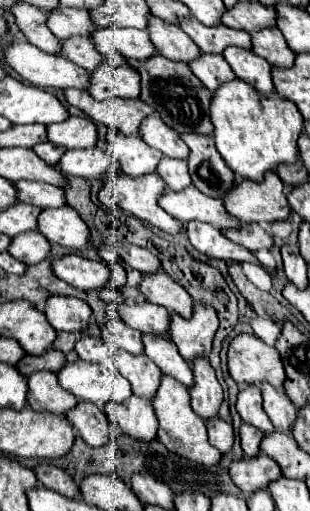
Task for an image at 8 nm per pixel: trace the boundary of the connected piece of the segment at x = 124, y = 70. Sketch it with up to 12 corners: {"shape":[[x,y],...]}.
{"shape":[[114,62],[90,74],[96,100],[140,98],[140,76]]}

